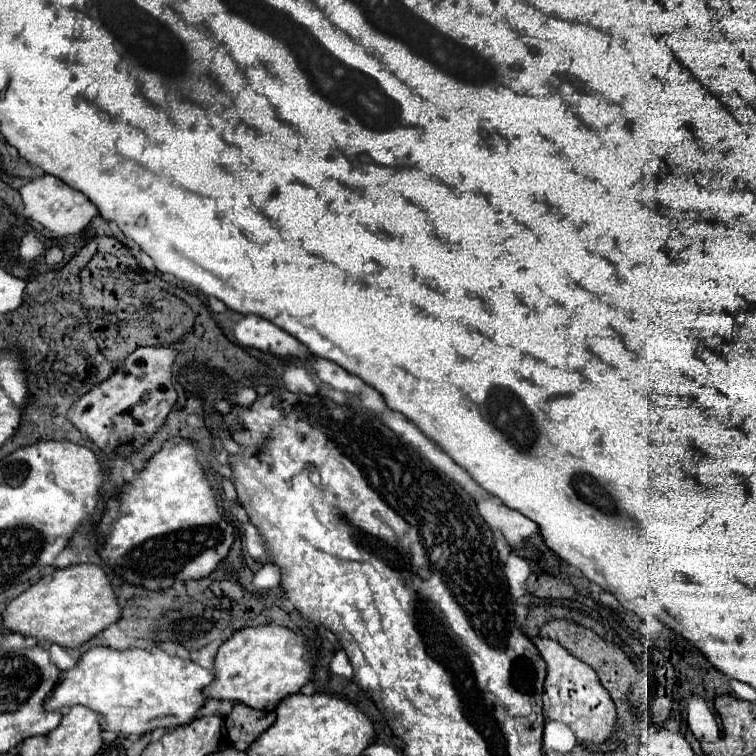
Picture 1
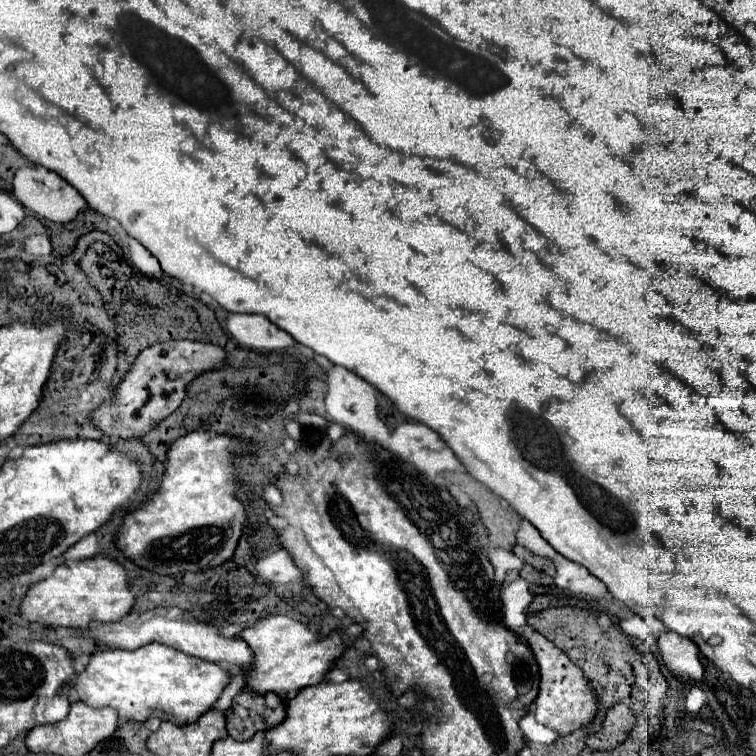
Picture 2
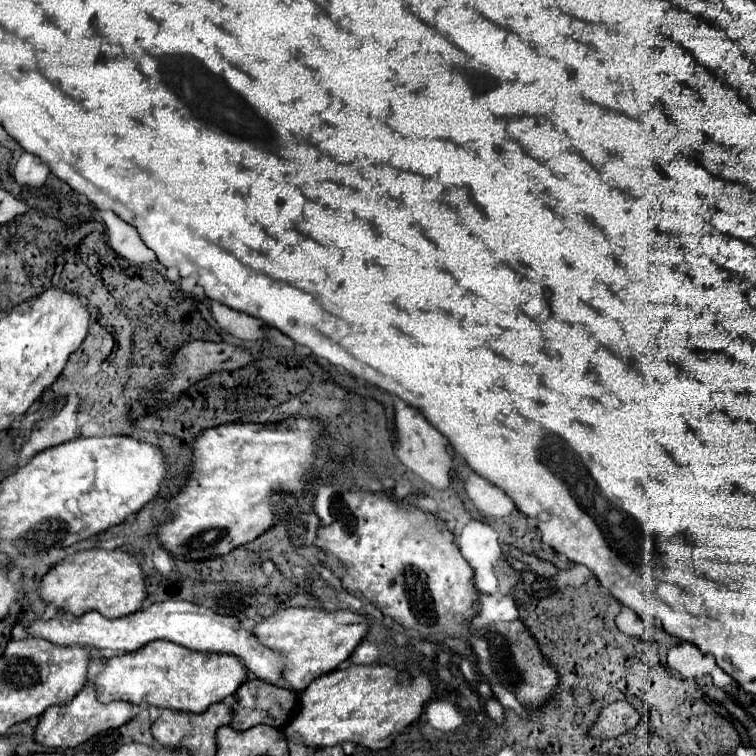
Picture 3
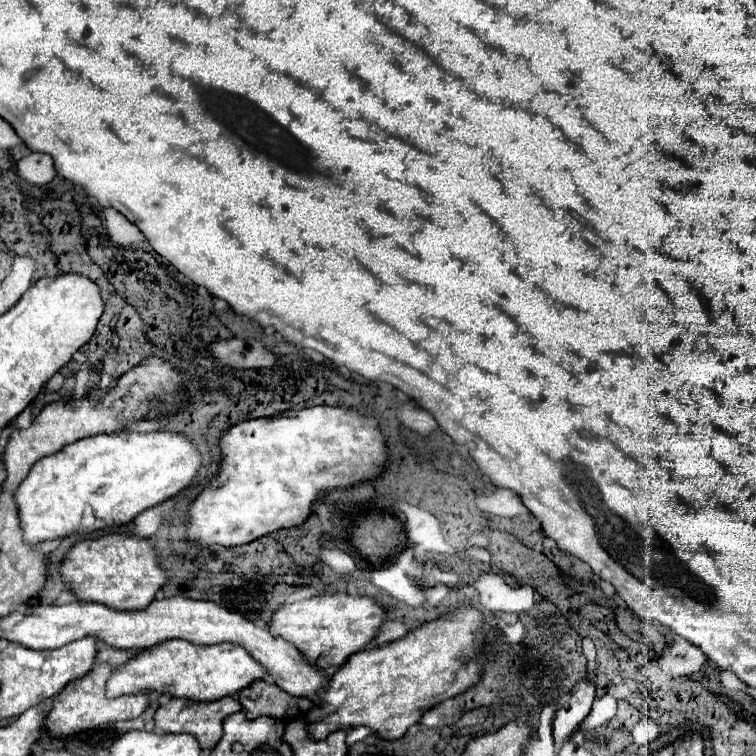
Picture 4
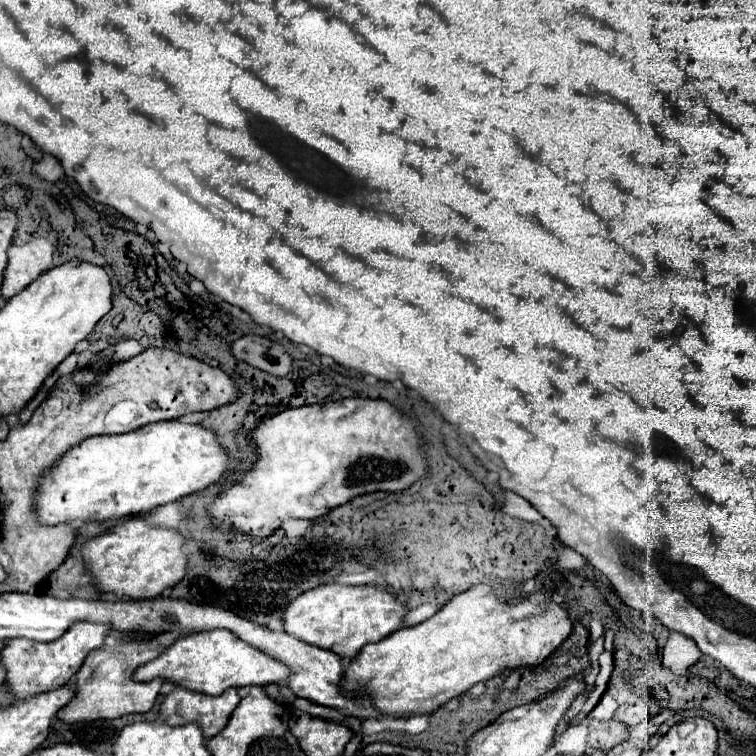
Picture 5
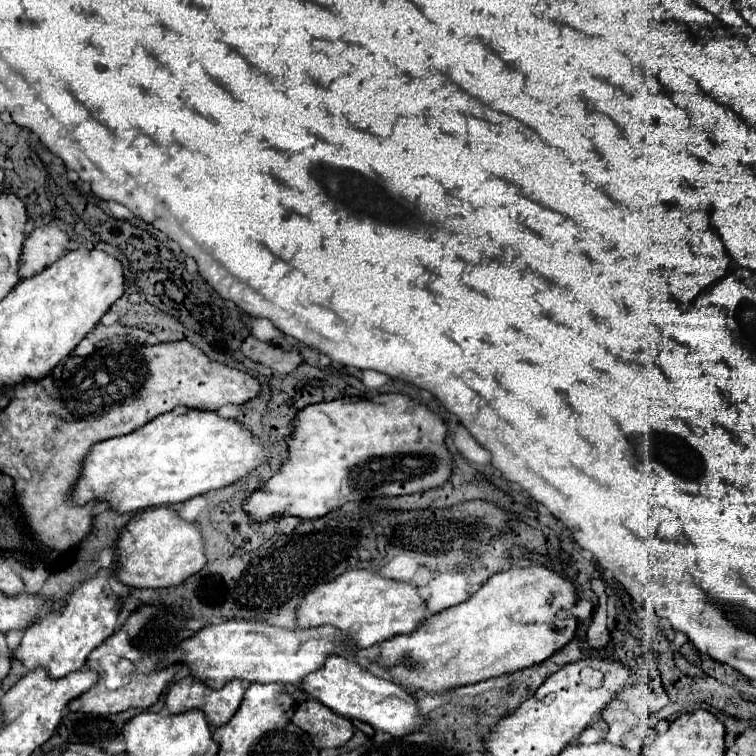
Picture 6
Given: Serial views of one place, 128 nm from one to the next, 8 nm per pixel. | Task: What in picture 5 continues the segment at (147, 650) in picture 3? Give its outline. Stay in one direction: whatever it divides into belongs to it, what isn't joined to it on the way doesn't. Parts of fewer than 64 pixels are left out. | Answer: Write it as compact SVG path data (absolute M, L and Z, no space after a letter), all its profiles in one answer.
M212 630L212 632L178 638L158 658L142 664L134 672L136 682L162 678L162 680L174 682L180 688L188 688L192 692L200 692L208 696L220 696L228 688L286 682L288 676L290 676L290 670L284 664L280 664L278 660L272 660L258 648L252 648L250 644L242 642L228 630Z

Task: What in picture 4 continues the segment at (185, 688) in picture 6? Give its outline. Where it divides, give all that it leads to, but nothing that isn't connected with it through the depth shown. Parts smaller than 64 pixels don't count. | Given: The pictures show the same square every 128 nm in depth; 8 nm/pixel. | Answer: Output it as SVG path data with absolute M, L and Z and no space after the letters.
M226 696L222 700L216 700L216 702L204 702L204 704L198 704L198 702L192 702L192 700L186 700L186 698L170 698L168 704L160 706L154 714L154 722L156 722L156 728L160 728L164 734L192 734L200 748L208 748L212 750L216 746L216 742L220 742L222 738L222 720L230 714L236 714L240 712L242 706L238 700L234 700L232 696Z

